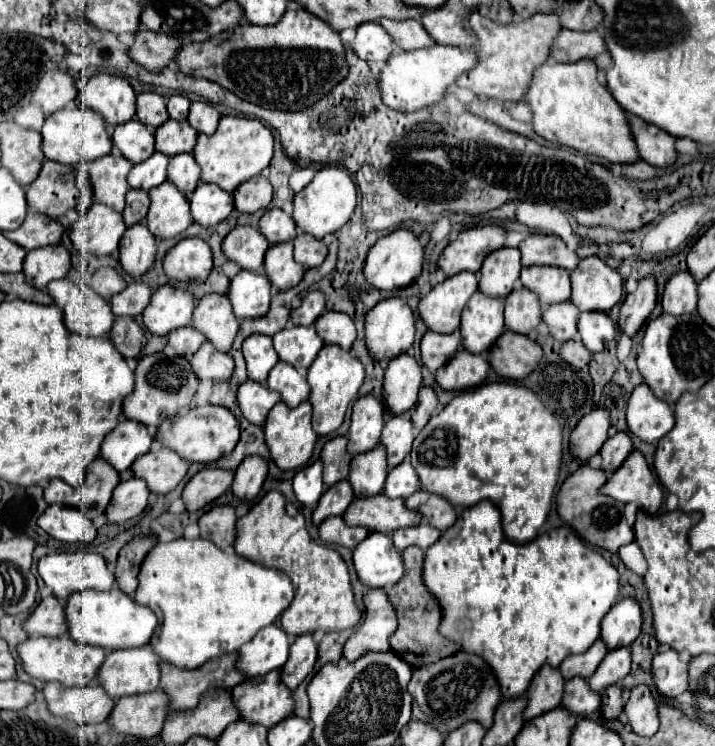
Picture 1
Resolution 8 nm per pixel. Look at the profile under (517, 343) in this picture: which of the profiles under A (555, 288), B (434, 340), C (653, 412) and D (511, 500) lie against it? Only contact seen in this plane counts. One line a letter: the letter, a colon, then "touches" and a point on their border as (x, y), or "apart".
A: apart
B: apart
C: apart
D: touches (512, 380)

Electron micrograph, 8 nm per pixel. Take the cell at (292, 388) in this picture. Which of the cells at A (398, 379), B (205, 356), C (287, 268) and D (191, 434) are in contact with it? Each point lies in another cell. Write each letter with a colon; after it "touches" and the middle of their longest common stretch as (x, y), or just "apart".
A: apart
B: apart
C: apart
D: apart

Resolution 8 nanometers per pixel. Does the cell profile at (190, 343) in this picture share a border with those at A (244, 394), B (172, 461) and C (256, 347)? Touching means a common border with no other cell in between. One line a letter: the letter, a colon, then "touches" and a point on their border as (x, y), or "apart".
A: apart
B: apart
C: apart

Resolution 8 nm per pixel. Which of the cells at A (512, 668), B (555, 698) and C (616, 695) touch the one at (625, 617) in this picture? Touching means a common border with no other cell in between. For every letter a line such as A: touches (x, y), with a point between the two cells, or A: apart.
A: touches (604, 616)
B: apart
C: apart

